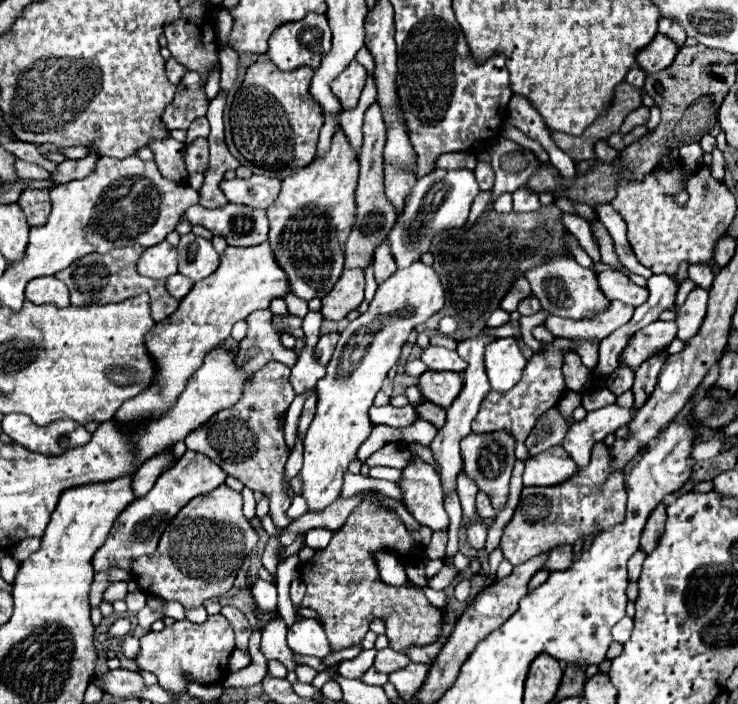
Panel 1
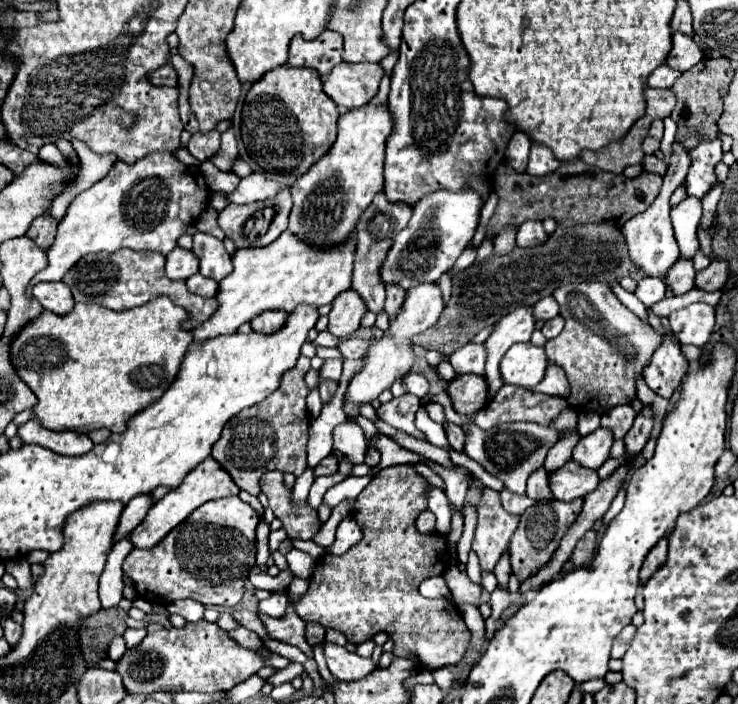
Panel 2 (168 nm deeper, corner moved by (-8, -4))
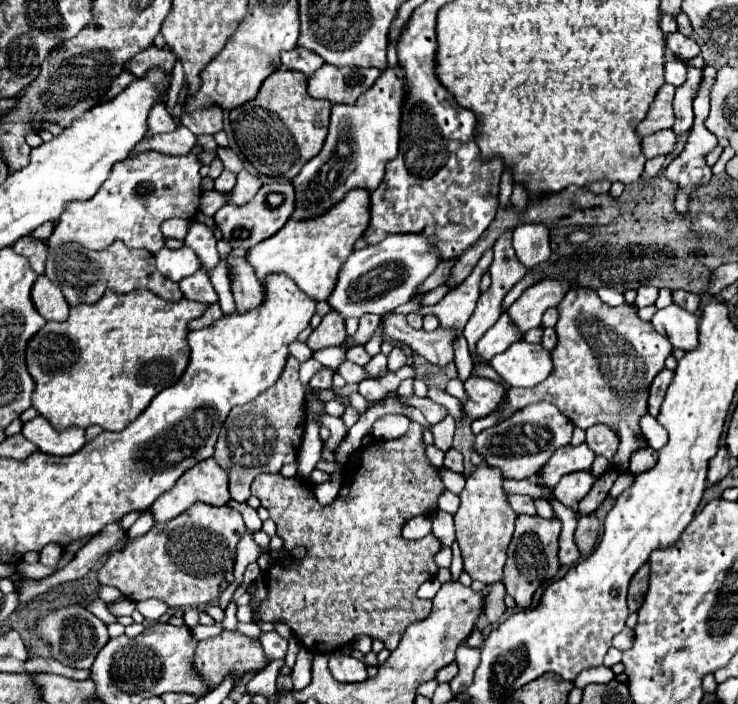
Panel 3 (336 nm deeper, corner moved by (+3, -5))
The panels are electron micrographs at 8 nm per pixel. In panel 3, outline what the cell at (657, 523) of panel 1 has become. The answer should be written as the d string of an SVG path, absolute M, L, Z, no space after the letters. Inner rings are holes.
M645 563L645 567L641 567L641 571L637 571L637 575L631 579L629 585L629 595L627 595L627 603L629 603L629 613L637 613L645 593L649 587L649 563Z

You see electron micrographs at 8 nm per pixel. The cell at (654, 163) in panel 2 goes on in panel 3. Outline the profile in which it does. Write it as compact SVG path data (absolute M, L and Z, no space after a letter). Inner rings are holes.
M705 67L705 69L703 69L701 89L699 89L699 93L697 93L697 99L693 101L695 123L693 123L693 129L691 129L691 135L689 135L689 143L687 143L687 147L683 149L683 153L677 155L677 159L665 169L665 175L667 175L671 181L675 181L675 183L679 185L677 199L675 199L675 207L677 207L679 213L685 213L685 211L687 211L691 191L695 191L695 189L707 185L709 179L711 179L711 175L713 175L713 173L711 173L711 167L707 167L707 163L705 163L705 155L717 145L717 137L705 129L703 121L705 121L705 115L709 113L709 93L711 93L711 87L713 87L713 83L715 83L715 73L717 73L717 69L713 69L713 67Z

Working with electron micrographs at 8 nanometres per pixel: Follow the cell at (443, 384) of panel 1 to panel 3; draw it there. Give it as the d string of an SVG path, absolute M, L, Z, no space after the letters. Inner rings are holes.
M475 375L465 381L465 391L469 395L469 401L463 407L471 419L481 419L483 415L493 413L507 397L507 389L501 383Z

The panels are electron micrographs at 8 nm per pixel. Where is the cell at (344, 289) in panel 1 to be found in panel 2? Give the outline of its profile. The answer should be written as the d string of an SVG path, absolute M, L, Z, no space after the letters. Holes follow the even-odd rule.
M344 290L332 302L332 310L328 314L328 320L330 320L328 330L336 338L350 336L360 328L360 320L366 312L368 312L368 306L360 298L360 294L356 294L356 290Z

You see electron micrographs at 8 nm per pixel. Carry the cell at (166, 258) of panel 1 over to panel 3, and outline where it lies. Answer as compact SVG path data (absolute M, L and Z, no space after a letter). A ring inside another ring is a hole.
M183 245L181 249L167 249L163 247L157 255L157 269L173 281L181 281L189 275L193 275L195 271L201 269L201 261L195 255L195 251L187 245Z

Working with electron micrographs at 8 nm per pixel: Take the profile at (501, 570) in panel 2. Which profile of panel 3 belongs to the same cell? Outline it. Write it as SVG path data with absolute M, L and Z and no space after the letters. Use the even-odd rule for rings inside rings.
M493 583L485 591L485 615L487 615L487 621L491 625L497 623L501 619L501 615L507 611L507 607L503 603L503 597L505 597L503 583Z

